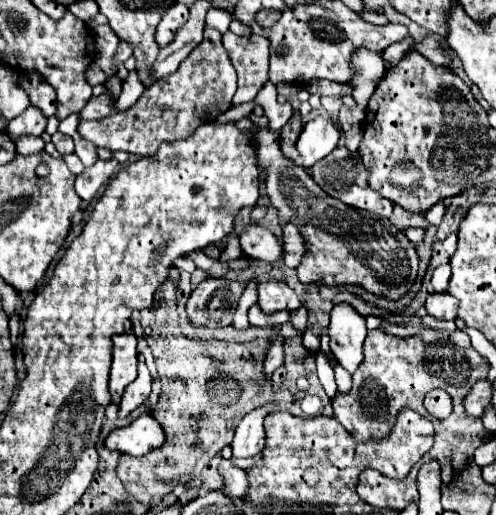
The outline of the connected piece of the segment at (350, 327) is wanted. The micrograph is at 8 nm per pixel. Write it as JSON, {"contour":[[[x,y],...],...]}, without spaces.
{"contour":[[[348,302],[334,304],[330,312],[330,350],[336,360],[350,372],[362,362],[362,342],[366,338],[366,322]]]}

